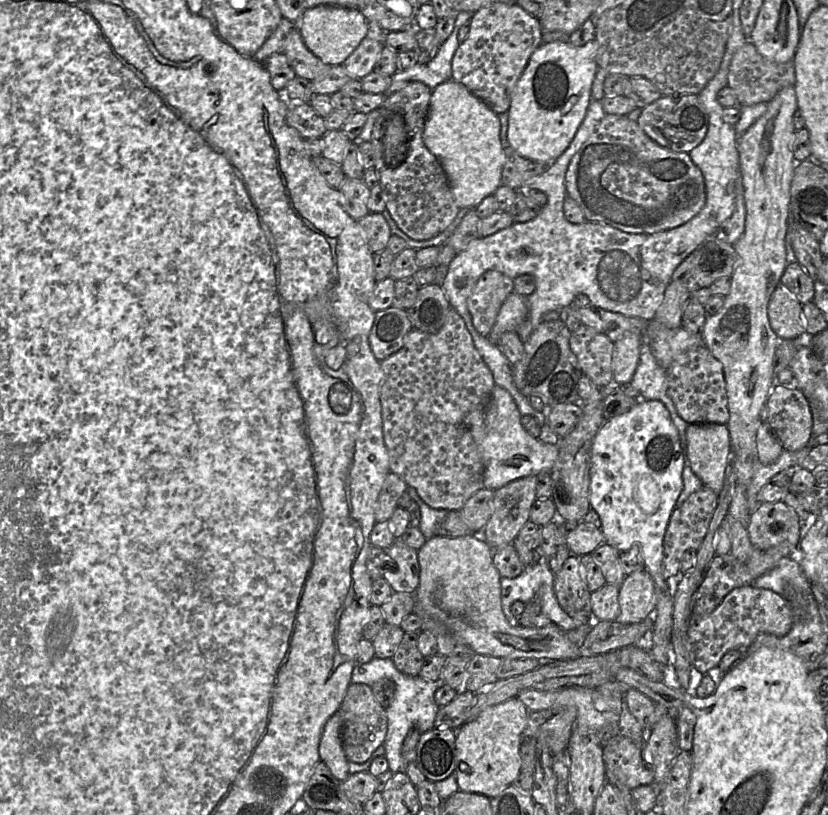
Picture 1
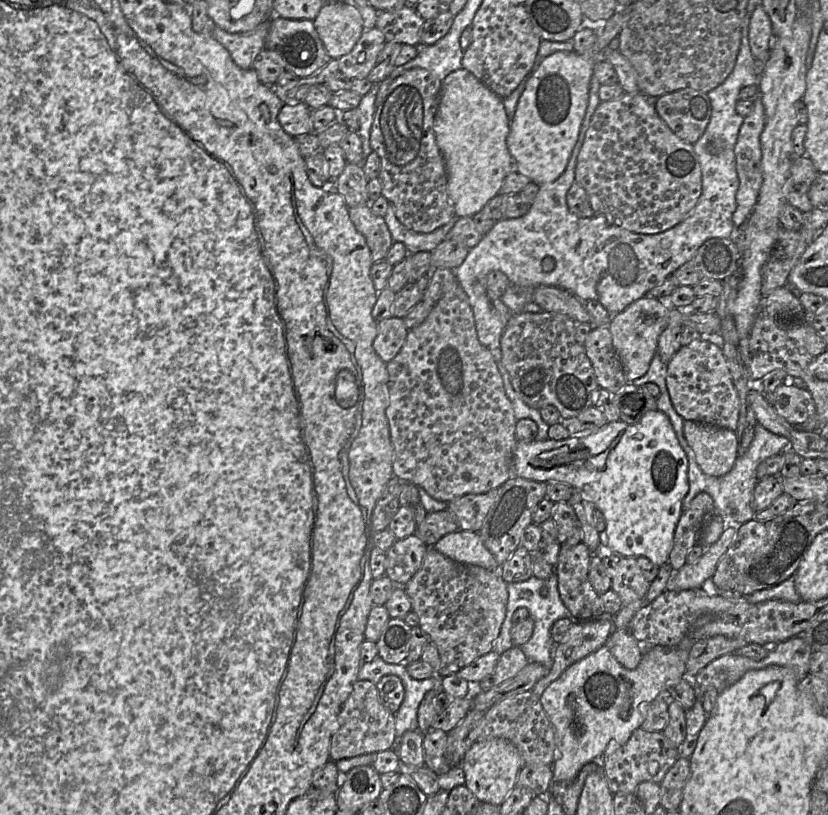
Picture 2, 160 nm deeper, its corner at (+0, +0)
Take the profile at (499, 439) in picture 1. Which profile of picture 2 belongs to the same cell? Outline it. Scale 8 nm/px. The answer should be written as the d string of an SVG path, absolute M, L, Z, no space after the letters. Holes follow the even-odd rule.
M656 409L646 412L639 422L609 422L602 429L564 440L518 441L512 458L513 475L525 479L559 481L579 489L595 504L606 522L603 550L625 557L646 557L661 567L668 561L676 525L683 512L683 499L689 491L688 458L681 447L669 417Z

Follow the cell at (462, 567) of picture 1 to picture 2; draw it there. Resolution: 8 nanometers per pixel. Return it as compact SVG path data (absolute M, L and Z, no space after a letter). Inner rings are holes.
M458 530L443 536L433 547L462 564L476 565L498 572L501 567L483 544L478 532Z

